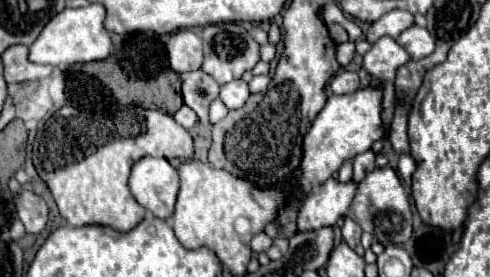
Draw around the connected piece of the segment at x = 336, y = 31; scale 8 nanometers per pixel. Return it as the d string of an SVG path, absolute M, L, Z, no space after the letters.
M332 23L332 25L328 25L328 33L330 33L330 37L332 37L332 41L338 45L338 43L344 43L346 39L348 39L348 33L346 33L346 29L342 27L342 25L338 25L338 23Z

